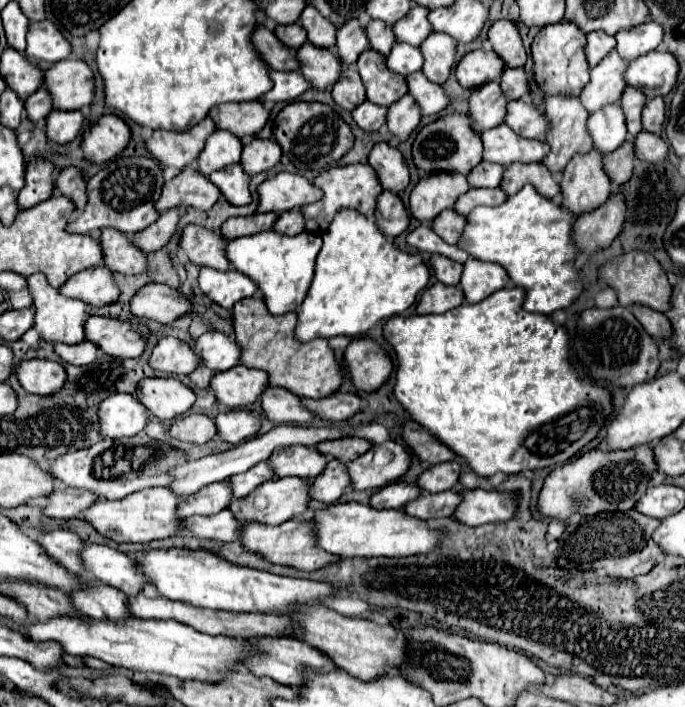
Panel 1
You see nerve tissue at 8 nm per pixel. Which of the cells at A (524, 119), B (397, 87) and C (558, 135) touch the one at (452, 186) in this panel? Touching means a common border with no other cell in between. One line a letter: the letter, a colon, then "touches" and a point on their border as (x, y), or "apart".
A: apart
B: apart
C: apart

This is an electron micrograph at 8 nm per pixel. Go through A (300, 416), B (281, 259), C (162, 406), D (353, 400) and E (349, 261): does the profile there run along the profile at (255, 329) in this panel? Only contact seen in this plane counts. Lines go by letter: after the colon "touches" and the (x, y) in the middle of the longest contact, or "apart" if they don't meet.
A: touches (286, 389)
B: touches (269, 311)
C: apart
D: touches (319, 398)
E: touches (308, 340)

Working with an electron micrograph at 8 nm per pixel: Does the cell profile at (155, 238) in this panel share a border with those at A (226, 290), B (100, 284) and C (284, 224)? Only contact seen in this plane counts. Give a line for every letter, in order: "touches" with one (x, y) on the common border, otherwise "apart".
A: apart
B: apart
C: apart

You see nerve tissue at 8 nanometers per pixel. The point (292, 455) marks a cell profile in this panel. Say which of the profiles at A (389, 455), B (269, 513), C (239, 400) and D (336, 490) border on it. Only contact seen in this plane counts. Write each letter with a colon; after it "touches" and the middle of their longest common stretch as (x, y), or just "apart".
A: apart
B: touches (293, 476)
C: apart
D: touches (321, 471)

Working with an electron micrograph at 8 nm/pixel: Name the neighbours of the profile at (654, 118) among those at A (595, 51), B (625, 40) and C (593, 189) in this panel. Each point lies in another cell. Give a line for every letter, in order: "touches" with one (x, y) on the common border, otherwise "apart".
A: apart
B: apart
C: apart

